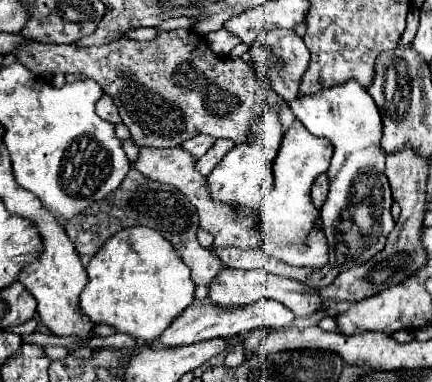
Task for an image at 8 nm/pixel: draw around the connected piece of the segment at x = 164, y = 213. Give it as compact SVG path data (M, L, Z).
M131 167L121 187L107 195L103 203L95 203L95 207L89 207L89 211L83 211L83 215L75 215L75 219L69 219L65 223L65 233L71 237L81 257L93 257L111 235L135 225L147 225L163 233L163 237L175 245L181 259L191 269L191 279L195 281L195 285L209 285L211 279L215 279L217 271L225 269L223 263L209 249L201 249L195 237L199 229L199 217L189 199L169 185L161 185L147 179L145 175L135 171L135 167Z

